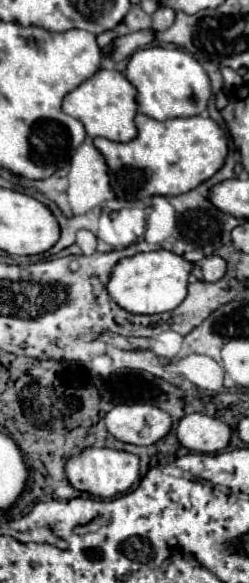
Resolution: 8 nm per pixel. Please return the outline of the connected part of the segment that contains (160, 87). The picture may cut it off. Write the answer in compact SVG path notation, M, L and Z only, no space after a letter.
M152 46L136 50L128 62L126 78L138 90L138 110L154 120L198 116L206 110L212 96L212 86L206 70L198 64L194 56L178 48Z

